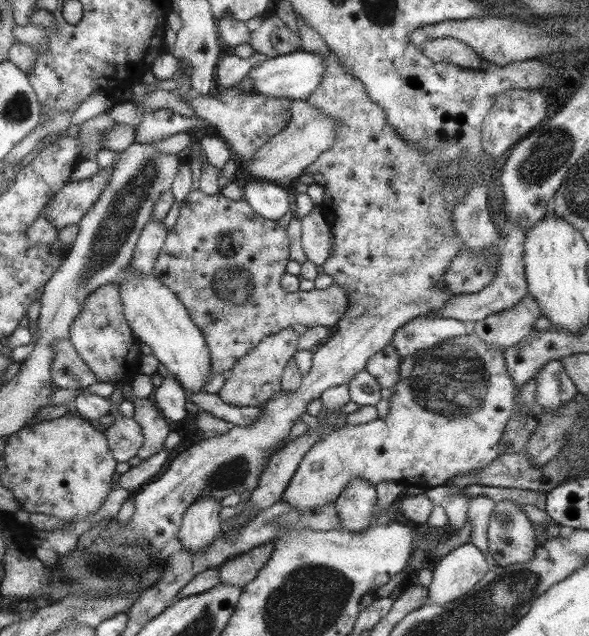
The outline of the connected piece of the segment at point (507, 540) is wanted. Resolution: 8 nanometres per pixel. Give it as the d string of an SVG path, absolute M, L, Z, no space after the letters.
M512 500L497 502L488 524L489 554L502 567L527 564L540 546L529 516Z

